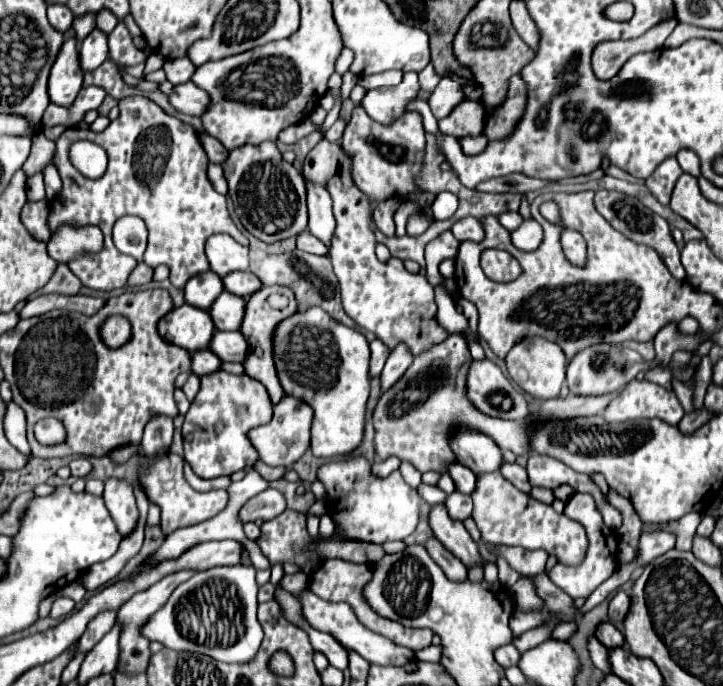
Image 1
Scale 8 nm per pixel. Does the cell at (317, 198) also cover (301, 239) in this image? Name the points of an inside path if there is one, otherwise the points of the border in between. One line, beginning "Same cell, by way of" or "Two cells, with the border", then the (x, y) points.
Two cells, with the border (308, 229), (314, 236), (316, 236), (316, 238), (319, 238), (321, 241), (323, 241), (323, 243), (327, 245), (329, 249)

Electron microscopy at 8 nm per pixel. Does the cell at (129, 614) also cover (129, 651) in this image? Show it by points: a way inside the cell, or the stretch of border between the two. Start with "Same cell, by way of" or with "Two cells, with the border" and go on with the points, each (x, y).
Same cell, by way of (131, 633)

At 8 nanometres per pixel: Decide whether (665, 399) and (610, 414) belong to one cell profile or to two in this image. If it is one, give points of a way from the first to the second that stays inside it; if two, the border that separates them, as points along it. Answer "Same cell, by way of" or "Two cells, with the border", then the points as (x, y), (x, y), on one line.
Same cell, by way of (642, 393)

